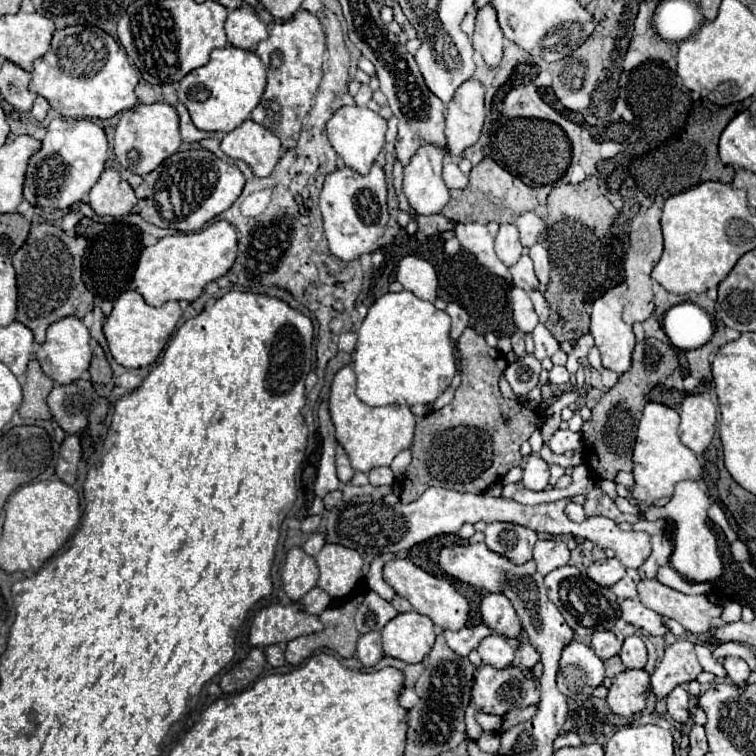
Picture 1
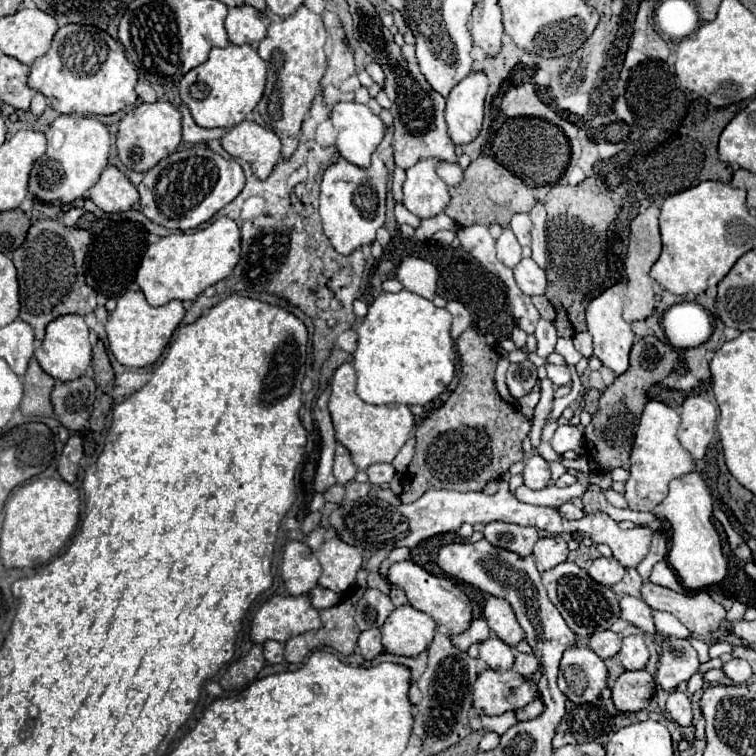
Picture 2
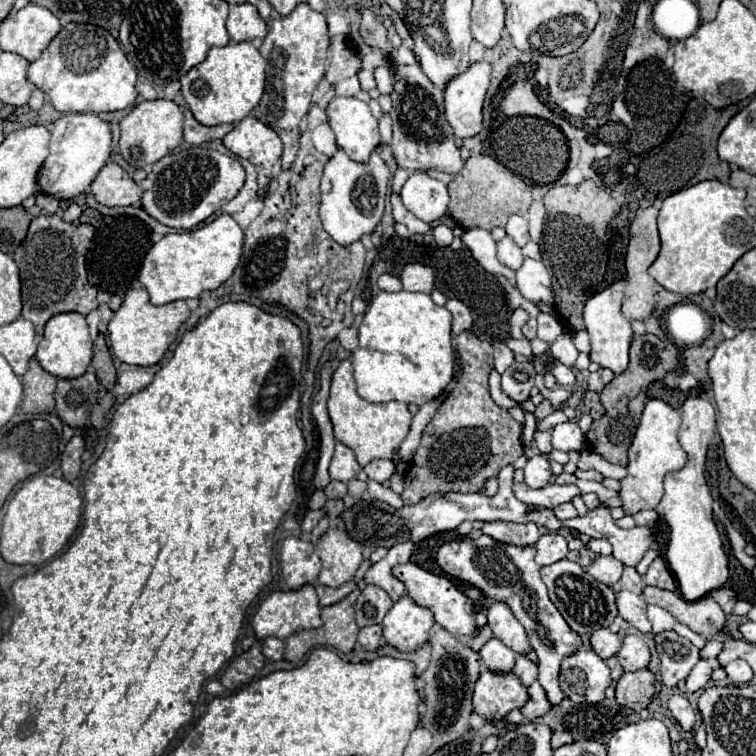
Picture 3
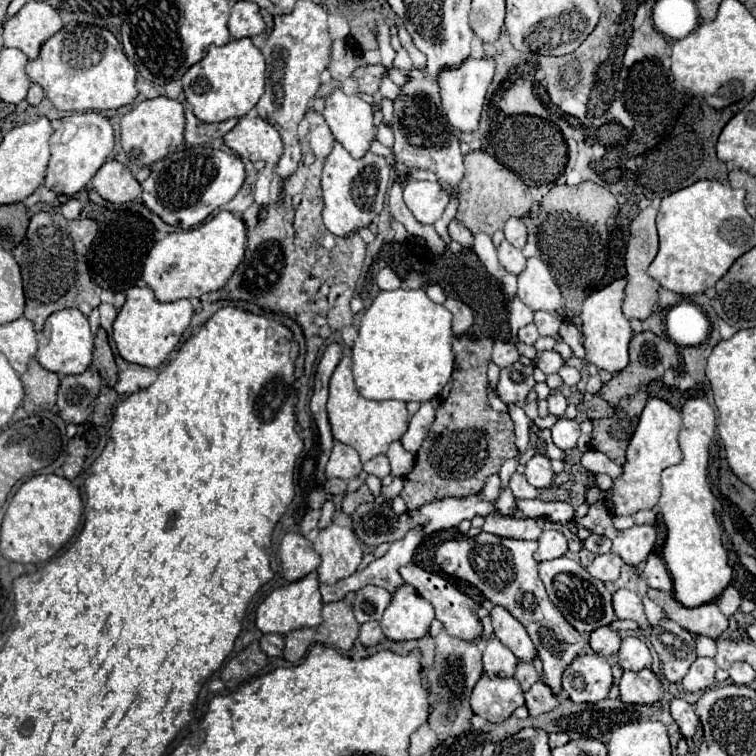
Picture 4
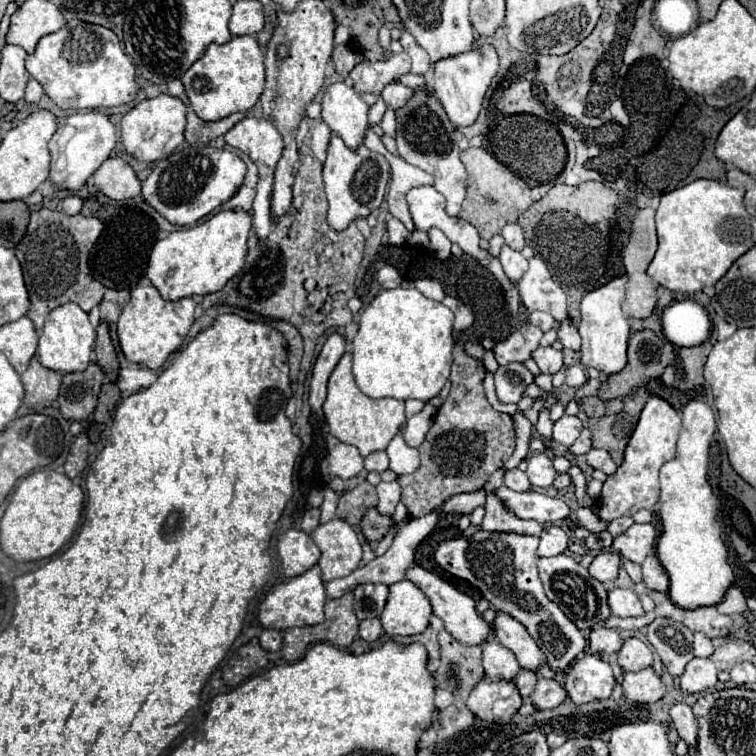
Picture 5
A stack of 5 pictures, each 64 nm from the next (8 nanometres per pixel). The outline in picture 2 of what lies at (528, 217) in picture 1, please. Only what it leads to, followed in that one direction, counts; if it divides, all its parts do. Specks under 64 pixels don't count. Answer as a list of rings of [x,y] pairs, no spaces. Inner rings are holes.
[[[514,214],[508,228],[514,232],[514,236],[518,238],[518,242],[520,242],[522,246],[528,246],[528,244],[530,244],[532,222],[530,222],[530,216],[528,216],[528,214]]]

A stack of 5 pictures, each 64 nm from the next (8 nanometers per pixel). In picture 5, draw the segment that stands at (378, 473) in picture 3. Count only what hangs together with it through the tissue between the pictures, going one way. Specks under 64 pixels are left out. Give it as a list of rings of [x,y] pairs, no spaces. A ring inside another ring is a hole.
[[[376,450],[364,458],[364,464],[366,464],[366,470],[384,472],[388,468],[388,454],[384,450]]]

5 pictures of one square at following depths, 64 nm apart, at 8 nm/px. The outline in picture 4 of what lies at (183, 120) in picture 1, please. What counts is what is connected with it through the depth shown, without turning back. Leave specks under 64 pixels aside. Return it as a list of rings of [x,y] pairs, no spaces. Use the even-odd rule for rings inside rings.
[[[186,110],[185,119],[184,141],[190,146],[210,144],[214,139],[222,138],[240,120],[240,118],[228,118],[218,124],[206,124],[206,122],[198,120],[190,110]]]

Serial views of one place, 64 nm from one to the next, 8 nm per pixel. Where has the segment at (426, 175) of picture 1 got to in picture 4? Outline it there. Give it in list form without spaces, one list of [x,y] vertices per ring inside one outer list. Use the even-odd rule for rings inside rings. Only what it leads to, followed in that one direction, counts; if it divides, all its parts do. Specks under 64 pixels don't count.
[[[408,182],[404,202],[420,224],[434,224],[442,216],[448,198],[438,182]]]

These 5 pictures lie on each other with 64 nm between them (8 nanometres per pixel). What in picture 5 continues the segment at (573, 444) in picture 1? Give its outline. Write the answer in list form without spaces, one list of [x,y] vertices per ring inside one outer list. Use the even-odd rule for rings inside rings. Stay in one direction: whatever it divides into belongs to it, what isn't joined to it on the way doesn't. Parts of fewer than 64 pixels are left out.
[[[564,414],[558,422],[554,422],[554,440],[564,444],[564,446],[572,446],[574,440],[580,436],[582,430],[582,420],[578,416],[568,416]]]

